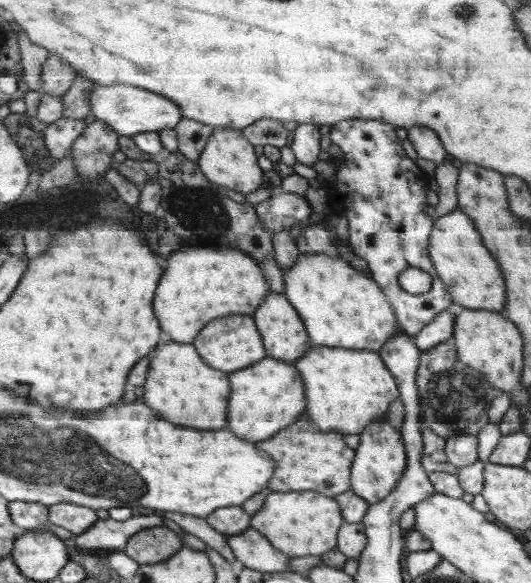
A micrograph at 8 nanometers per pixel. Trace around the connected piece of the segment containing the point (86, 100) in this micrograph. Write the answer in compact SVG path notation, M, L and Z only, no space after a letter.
M78 75L74 86L65 94L65 117L85 119L93 113L93 94L99 82Z

